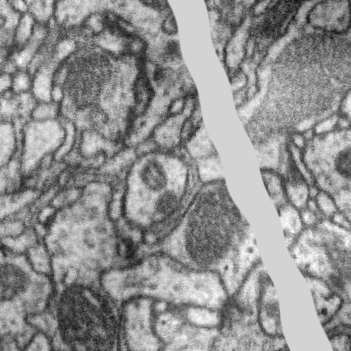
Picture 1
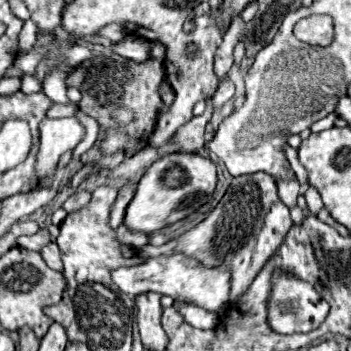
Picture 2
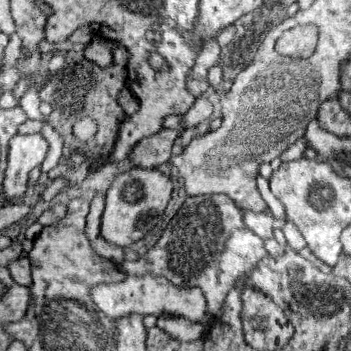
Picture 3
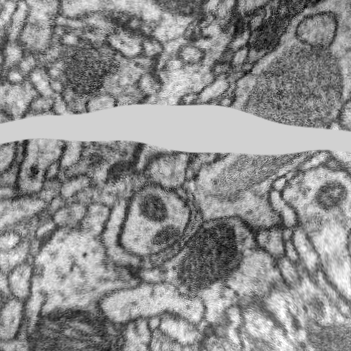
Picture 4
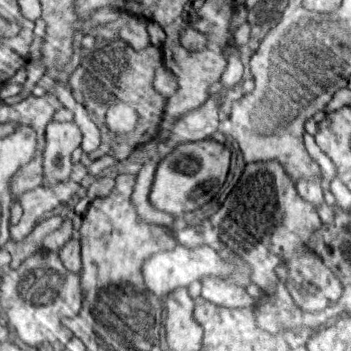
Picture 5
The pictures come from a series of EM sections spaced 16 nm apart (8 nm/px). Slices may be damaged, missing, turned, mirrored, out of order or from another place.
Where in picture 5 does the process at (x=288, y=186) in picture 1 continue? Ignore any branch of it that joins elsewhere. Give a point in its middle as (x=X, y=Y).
(x=312, y=193)

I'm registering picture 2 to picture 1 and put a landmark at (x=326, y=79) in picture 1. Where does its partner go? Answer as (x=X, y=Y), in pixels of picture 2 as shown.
(x=316, y=86)

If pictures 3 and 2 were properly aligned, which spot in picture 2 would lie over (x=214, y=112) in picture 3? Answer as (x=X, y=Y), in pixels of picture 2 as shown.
(x=236, y=91)

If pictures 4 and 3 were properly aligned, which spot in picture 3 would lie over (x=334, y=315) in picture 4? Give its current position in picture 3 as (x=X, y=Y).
(x=315, y=274)

